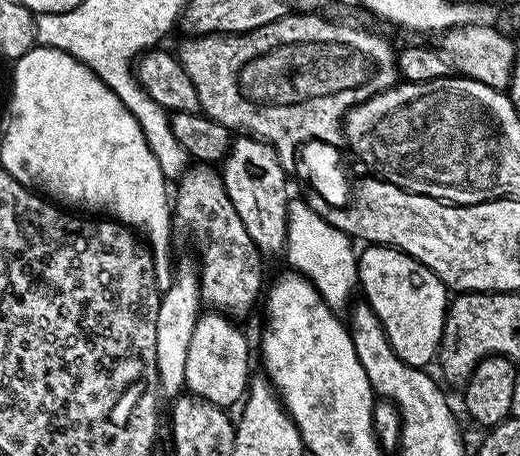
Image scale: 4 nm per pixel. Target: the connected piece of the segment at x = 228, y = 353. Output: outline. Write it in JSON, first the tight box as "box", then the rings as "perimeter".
{"box":[184,311,250,407],"perimeter":[[[219,311],[201,312],[186,350],[184,389],[191,396],[202,397],[221,407],[243,402],[250,384],[248,341],[236,325],[239,324],[233,318]]]}

